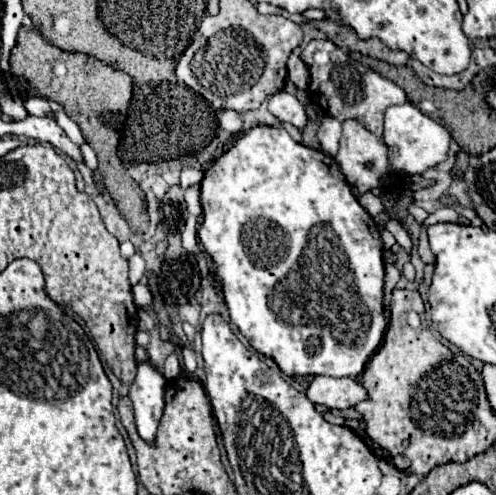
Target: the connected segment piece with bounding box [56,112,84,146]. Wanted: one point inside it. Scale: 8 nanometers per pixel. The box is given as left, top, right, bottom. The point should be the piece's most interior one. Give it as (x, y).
(68, 125)

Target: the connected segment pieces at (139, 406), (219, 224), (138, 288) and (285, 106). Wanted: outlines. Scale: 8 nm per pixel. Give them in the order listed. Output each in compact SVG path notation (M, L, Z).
M138 364L136 380L130 386L130 400L134 404L134 416L138 434L148 444L156 442L158 424L164 412L164 376L146 364Z
M254 126L248 130L238 142L226 150L204 174L204 180L200 184L202 192L202 210L204 210L204 222L198 230L198 238L204 246L204 250L212 256L216 264L216 274L222 278L222 292L224 300L230 312L232 324L238 326L240 334L250 342L250 346L272 358L278 368L288 376L334 376L334 378L356 378L362 374L368 358L374 354L378 344L384 338L384 332L388 328L388 322L384 318L384 304L382 304L382 284L384 284L384 260L382 260L382 242L380 232L370 218L370 214L358 204L354 198L350 186L346 184L338 164L332 156L322 154L314 148L308 148L300 142L294 142L290 134L278 126Z
M136 284L136 286L132 286L132 294L134 294L134 302L136 302L136 306L144 306L144 308L148 308L150 306L150 302L152 302L152 294L150 294L150 290L148 290L148 286L146 284Z
M286 90L276 92L270 102L268 102L268 110L280 120L280 122L290 122L294 124L298 130L304 130L308 118L304 112L304 106L298 102L296 96L288 94Z

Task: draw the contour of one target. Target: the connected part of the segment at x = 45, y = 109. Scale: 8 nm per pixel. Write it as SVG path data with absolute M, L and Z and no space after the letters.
M30 97L24 101L24 108L30 115L35 115L38 117L48 117L51 119L55 119L54 114L49 102L42 98Z

